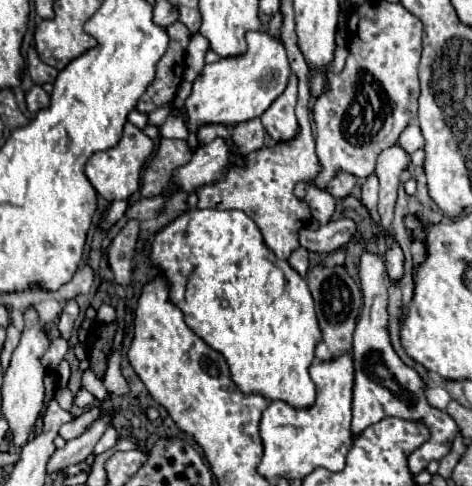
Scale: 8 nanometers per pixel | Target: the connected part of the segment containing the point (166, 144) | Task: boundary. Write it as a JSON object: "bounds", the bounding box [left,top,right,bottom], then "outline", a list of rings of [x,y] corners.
{"bounds":[141,139,191,197],"outline":[[[161,139],[155,157],[147,163],[143,181],[141,181],[141,197],[157,197],[167,187],[173,169],[185,165],[191,159],[191,151],[181,139]]]}

